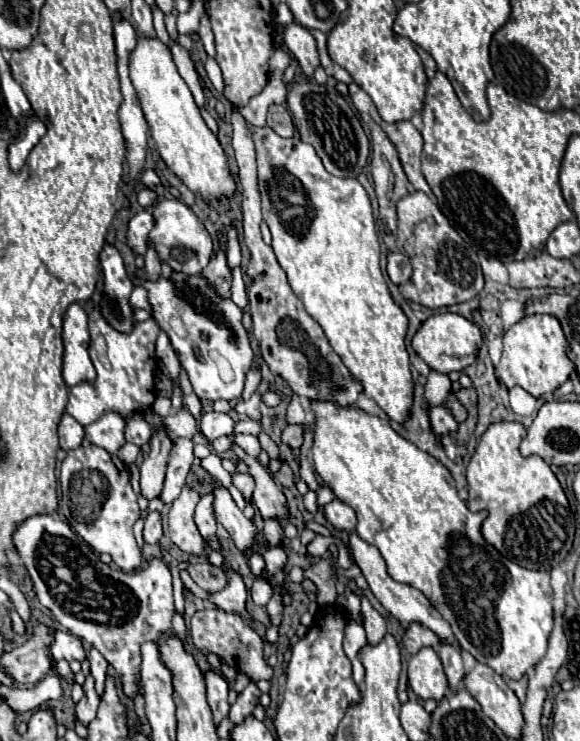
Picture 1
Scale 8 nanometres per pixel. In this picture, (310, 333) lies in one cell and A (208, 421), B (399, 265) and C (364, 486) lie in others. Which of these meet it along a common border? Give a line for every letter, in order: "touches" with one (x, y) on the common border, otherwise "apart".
A: apart
B: apart
C: touches (331, 399)

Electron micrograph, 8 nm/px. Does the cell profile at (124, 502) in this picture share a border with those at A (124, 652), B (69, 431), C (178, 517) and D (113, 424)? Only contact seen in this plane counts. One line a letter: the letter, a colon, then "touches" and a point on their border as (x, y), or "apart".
A: touches (78, 535)
B: touches (74, 448)
C: apart
D: touches (104, 449)

